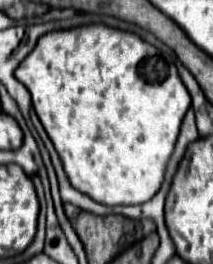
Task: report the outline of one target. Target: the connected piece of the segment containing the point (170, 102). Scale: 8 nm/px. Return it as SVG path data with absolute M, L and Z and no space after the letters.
M90 24L90 26L74 28L74 30L48 32L48 34L42 36L42 40L38 40L38 46L24 58L22 66L18 66L16 78L30 90L32 106L34 106L44 130L48 132L54 148L58 150L58 156L62 158L62 166L66 170L66 176L70 178L70 184L76 190L82 190L82 194L90 194L90 198L98 200L104 206L144 204L160 190L160 186L164 182L164 176L166 176L166 166L170 162L170 154L174 154L174 146L176 146L176 140L178 140L178 134L180 134L182 118L184 118L186 110L190 108L190 94L188 94L186 86L182 84L176 66L166 62L154 46L150 46L148 42L144 42L142 38L138 38L132 32L116 30L116 28L110 28L110 26L104 26L104 24Z

